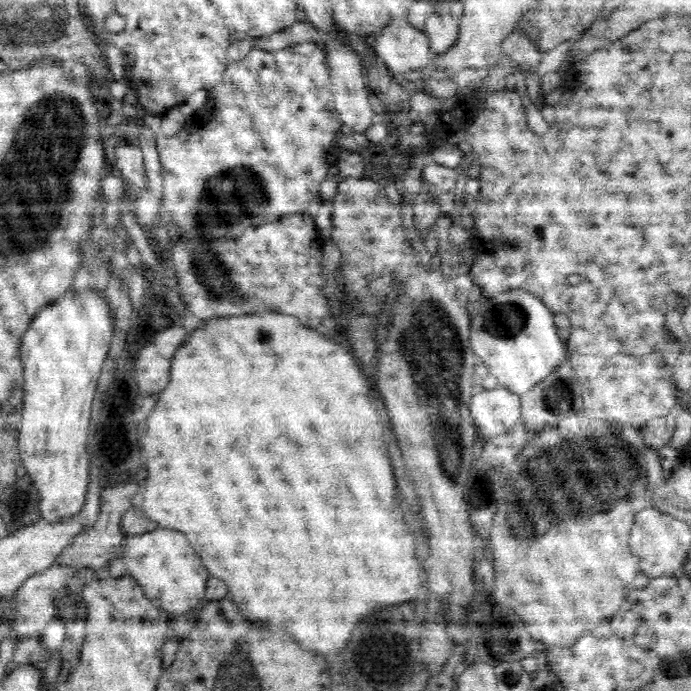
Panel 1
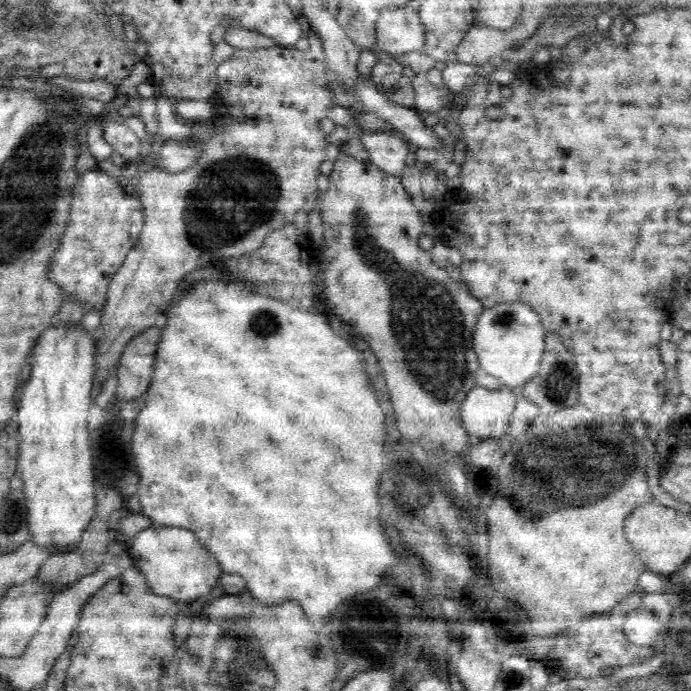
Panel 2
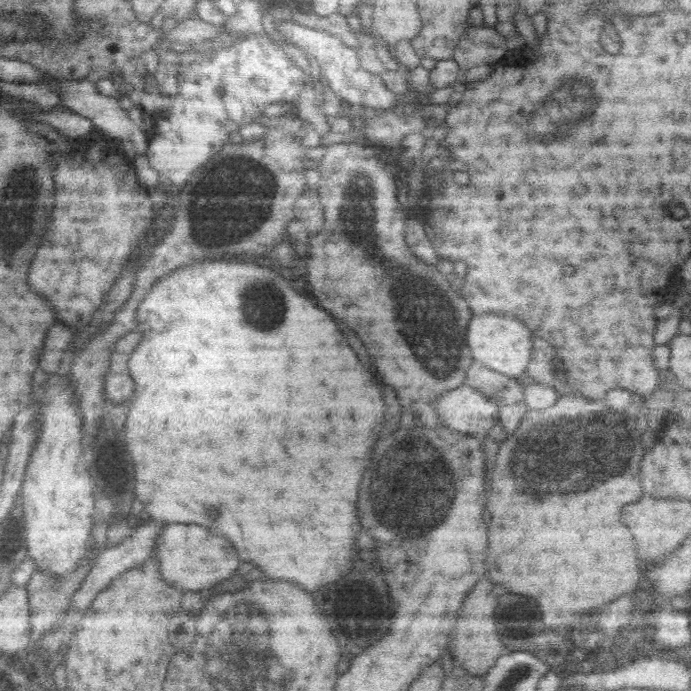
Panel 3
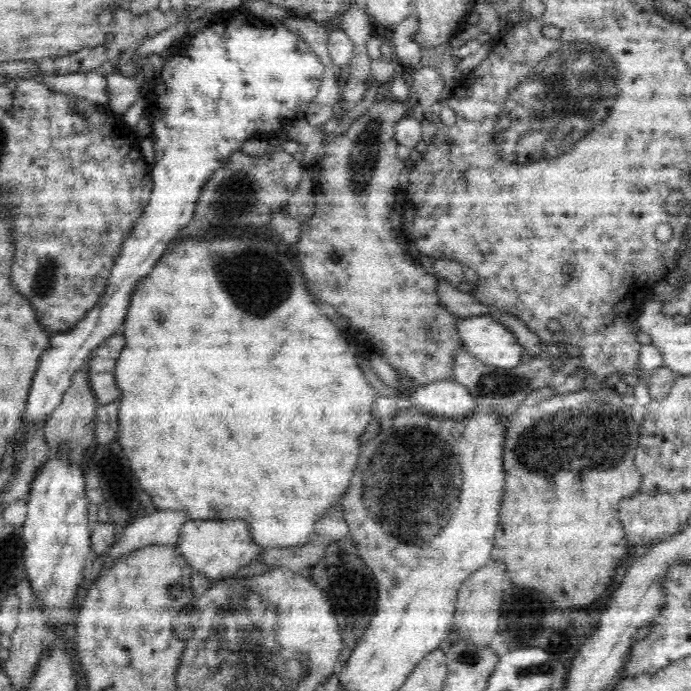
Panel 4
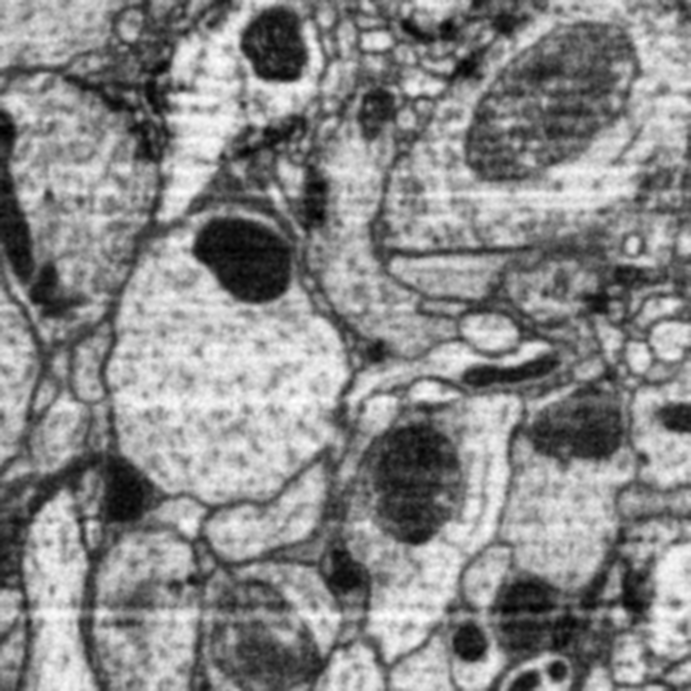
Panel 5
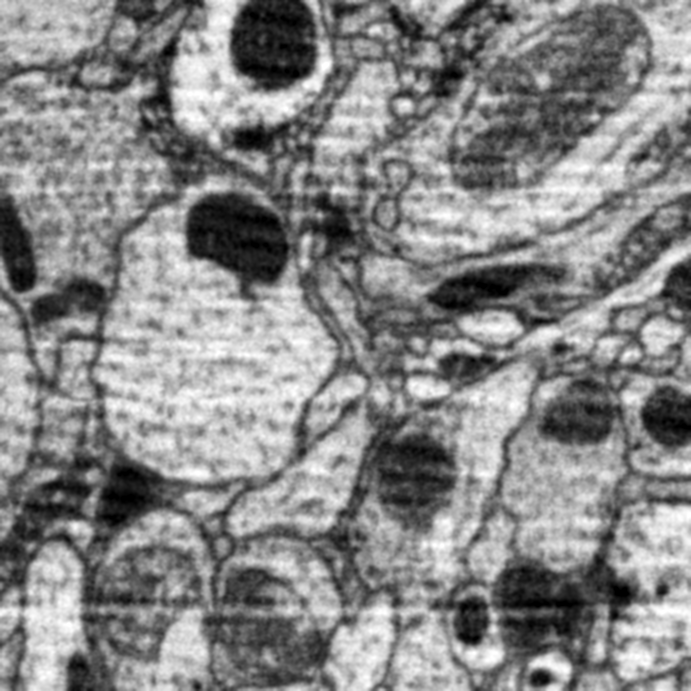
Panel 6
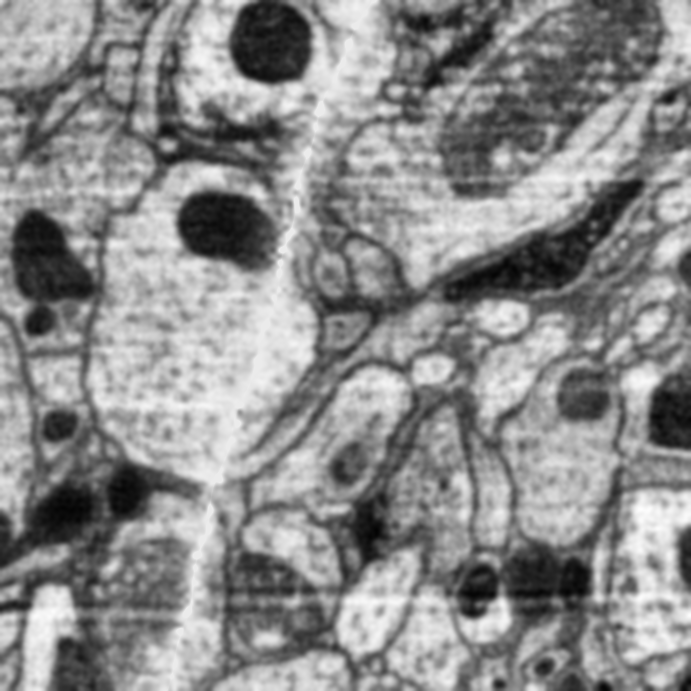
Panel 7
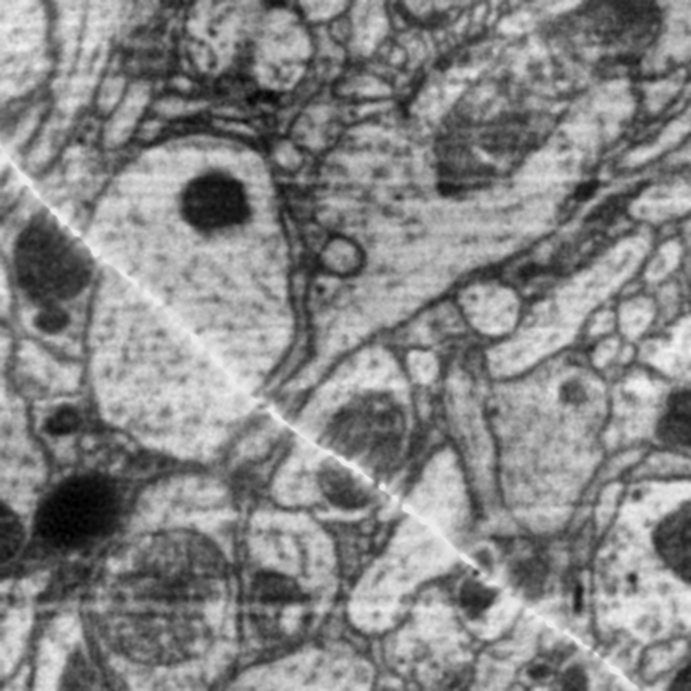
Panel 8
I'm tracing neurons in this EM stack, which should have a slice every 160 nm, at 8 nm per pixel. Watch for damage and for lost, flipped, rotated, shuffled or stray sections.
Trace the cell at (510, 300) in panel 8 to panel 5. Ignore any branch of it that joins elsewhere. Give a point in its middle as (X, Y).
(493, 332)

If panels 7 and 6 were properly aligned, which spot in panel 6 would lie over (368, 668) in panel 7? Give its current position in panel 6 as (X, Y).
(365, 676)

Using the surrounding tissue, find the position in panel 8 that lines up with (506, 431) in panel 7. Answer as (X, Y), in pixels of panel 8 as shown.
(499, 435)

